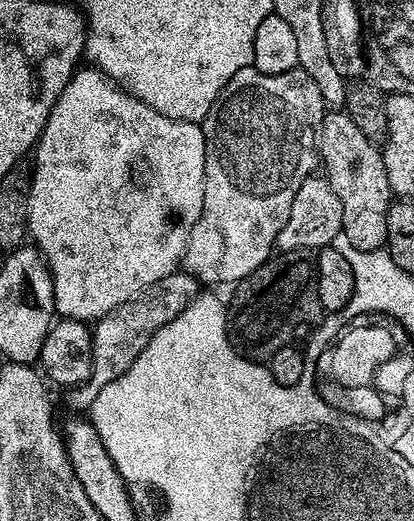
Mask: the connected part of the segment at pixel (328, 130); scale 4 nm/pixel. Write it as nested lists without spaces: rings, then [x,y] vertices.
[[[328,111],[318,126],[318,157],[322,162],[323,176],[328,178],[330,187],[334,187],[338,203],[342,203],[342,236],[350,239],[358,251],[375,253],[383,250],[388,240],[386,217],[394,200],[392,188],[386,179],[383,152],[374,143],[370,143],[366,135],[362,135],[362,130],[354,124],[354,119],[350,119],[347,111]]]

